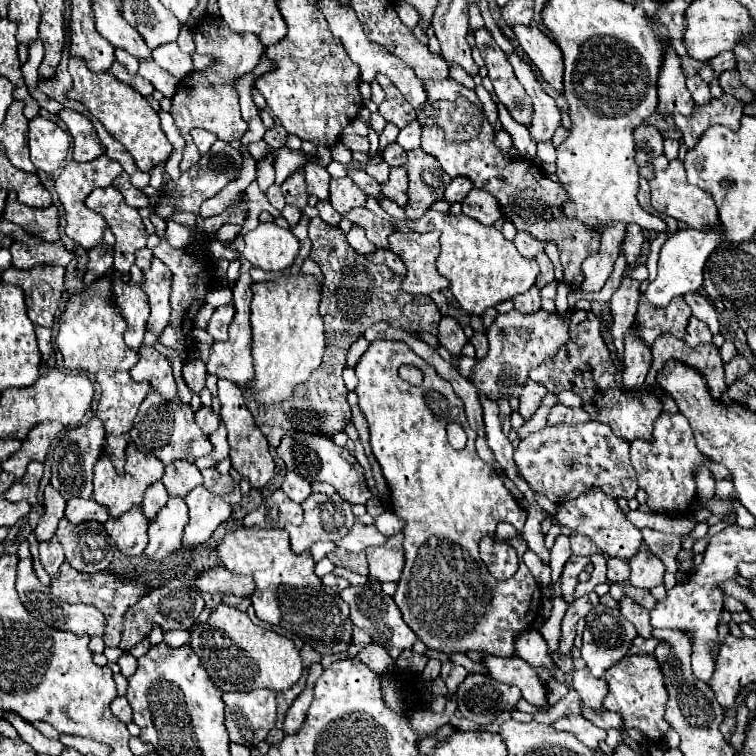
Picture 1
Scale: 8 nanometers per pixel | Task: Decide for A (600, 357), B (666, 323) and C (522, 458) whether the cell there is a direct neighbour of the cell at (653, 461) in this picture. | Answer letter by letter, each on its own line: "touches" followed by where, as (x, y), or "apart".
A: touches (651, 430)
B: apart
C: touches (632, 465)

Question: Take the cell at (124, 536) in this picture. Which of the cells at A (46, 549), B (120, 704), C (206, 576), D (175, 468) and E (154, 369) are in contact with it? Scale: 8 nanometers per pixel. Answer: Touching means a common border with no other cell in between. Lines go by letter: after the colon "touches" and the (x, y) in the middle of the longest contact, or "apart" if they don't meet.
A: apart
B: apart
C: apart
D: apart
E: apart

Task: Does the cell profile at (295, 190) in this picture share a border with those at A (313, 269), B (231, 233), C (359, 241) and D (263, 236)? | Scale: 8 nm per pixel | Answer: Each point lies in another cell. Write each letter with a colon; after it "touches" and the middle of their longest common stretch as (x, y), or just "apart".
A: apart
B: apart
C: apart
D: apart

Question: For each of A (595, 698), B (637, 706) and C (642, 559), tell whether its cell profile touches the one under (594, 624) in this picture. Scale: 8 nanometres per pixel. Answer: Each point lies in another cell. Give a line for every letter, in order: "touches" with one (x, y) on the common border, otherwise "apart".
A: touches (592, 674)
B: touches (614, 663)
C: apart

